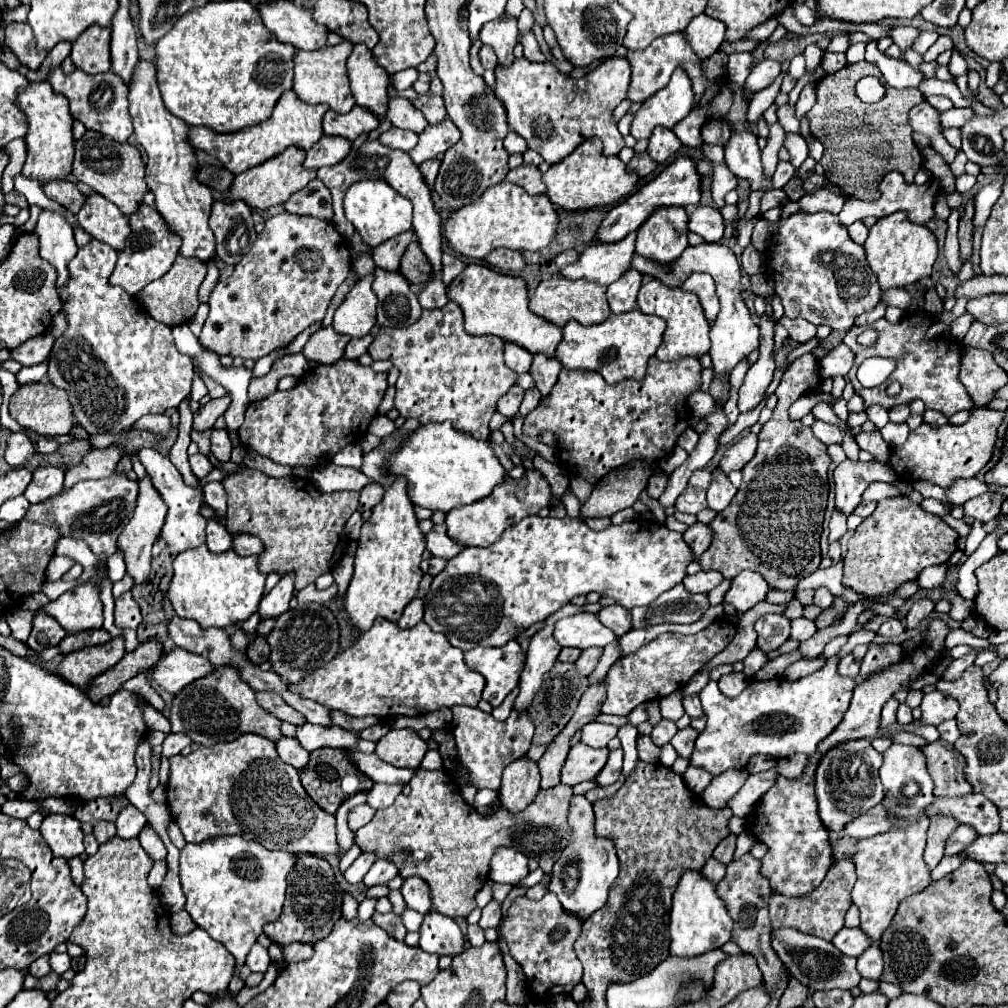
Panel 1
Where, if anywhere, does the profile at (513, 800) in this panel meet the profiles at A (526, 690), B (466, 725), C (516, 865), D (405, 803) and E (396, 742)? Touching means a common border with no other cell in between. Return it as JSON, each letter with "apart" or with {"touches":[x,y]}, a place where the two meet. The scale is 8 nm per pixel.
{"A":"apart","B":{"touches":[506,767]},"C":"apart","D":{"touches":[523,809]},"E":"apart"}

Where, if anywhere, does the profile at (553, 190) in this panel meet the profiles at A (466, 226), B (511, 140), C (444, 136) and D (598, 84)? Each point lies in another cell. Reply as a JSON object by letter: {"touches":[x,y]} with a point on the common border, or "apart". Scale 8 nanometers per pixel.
{"A":{"touches":[550,200]},"B":"apart","C":"apart","D":{"touches":[580,144]}}

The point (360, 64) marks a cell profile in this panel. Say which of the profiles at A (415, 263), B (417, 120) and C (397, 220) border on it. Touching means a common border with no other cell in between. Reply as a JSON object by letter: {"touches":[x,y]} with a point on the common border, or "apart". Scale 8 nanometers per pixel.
{"A":"apart","B":{"touches":[387,108]},"C":"apart"}

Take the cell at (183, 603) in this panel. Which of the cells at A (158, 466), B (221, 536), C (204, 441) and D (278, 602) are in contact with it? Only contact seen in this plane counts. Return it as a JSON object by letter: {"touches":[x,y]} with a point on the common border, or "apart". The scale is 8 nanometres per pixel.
{"A":{"touches":[191,548]},"B":{"touches":[216,552]},"C":"apart","D":{"touches":[259,602]}}

